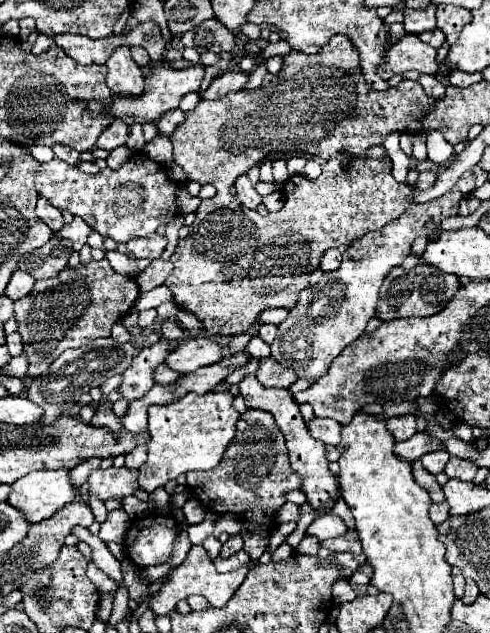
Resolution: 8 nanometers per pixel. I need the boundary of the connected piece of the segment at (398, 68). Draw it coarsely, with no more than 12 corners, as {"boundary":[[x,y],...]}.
{"boundary":[[417,35],[387,49],[379,75],[437,75],[437,51]]}

